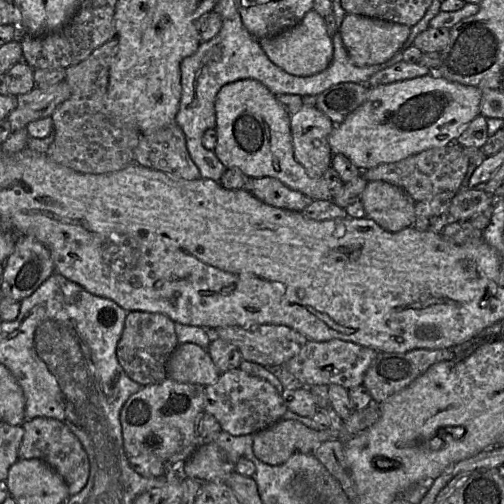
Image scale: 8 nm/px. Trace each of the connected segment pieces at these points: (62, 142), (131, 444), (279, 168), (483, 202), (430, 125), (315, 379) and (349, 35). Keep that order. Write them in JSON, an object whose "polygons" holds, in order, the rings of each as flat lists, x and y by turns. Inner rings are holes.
{"polygons":[[[114,36,96,48,86,59,65,70,64,81,69,85,71,95,50,116,53,121,54,139,45,154,52,161,84,174,112,173,136,162,143,167,163,171,184,180,199,179,201,177,199,169,190,158,185,135,176,122,149,134,141,134,134,124,112,117,106,101,110,66,117,51,117,46,118,37]],[[169,377,157,384,142,386,129,397,120,411,123,446,129,457,152,454,173,465,182,465,198,447,196,439,197,422,204,412,205,386,180,383]],[[242,79,225,84,215,99,217,142,214,152,226,168,235,168,250,178,272,177,312,200,331,200,324,179,311,178,295,159,291,114,261,82]],[[460,189,450,203,450,221,467,221,472,216,482,213,488,206,492,205,494,197,500,196,493,196,484,190]],[[437,74,370,87,365,101,342,123,334,125,328,142,333,155,345,155,361,171,380,164,395,163,427,149,443,147,456,141,469,123,480,114,481,97,481,91,477,87,452,82]],[[338,339,325,342,308,341,297,355,282,366,305,387,337,384,349,390,363,384,364,375,378,353,383,352]],[[346,14,339,29,350,60,359,67,382,64,391,59,402,48,410,32,409,26,356,14]]]}

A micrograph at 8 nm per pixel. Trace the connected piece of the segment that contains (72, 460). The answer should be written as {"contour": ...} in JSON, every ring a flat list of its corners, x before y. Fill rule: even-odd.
{"contour":[[36,417,23,424,24,435,19,448,19,459,37,458,52,467,66,482,69,496,80,492,87,484,90,474,88,455,80,440,63,422,48,417]]}

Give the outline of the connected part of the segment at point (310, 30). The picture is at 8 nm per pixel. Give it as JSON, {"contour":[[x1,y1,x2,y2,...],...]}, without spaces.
{"contour":[[314,9,307,12,294,27,258,41,262,50,275,65,296,76,317,74,325,70,333,58,333,42,326,31,324,17]]}

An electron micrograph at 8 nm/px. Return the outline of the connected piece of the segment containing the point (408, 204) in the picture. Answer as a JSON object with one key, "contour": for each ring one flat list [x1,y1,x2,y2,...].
{"contour":[[369,181,360,196,366,217,395,233,413,226,415,201,401,188,385,181]]}

